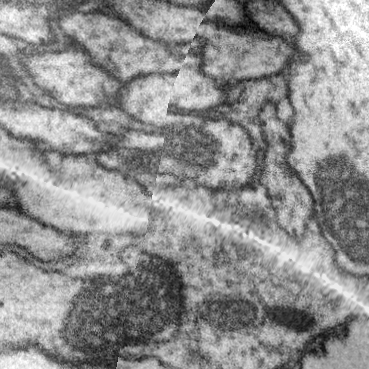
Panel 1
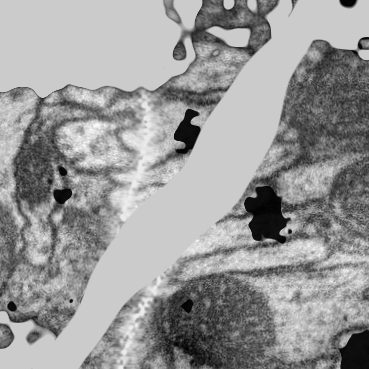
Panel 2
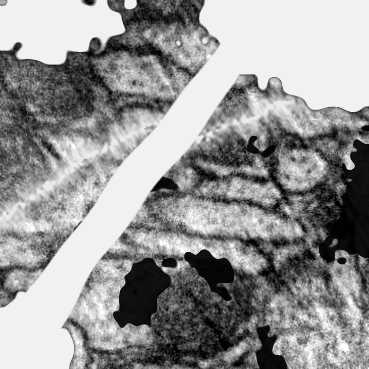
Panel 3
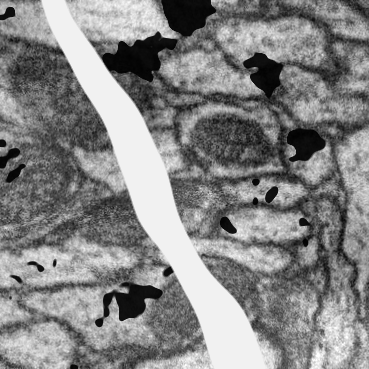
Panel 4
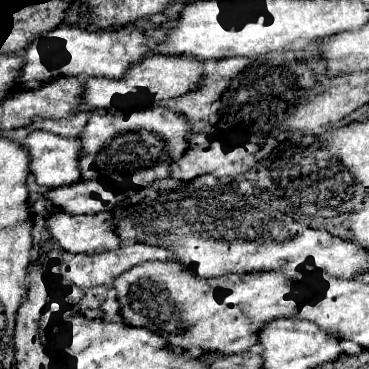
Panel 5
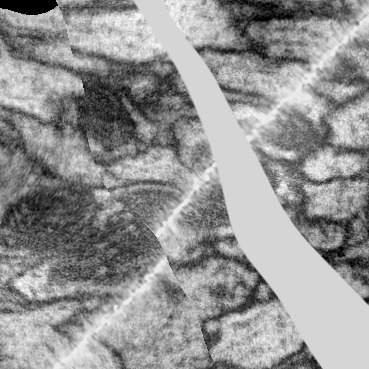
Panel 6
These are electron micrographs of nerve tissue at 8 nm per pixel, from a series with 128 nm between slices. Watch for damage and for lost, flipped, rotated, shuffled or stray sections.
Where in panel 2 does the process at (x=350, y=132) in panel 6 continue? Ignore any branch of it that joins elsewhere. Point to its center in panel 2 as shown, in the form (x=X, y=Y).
(x=87, y=144)

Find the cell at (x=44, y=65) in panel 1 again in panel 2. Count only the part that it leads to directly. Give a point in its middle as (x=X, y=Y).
(x=217, y=65)

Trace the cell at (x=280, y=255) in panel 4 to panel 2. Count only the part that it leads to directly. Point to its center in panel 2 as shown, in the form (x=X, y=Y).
(x=304, y=251)

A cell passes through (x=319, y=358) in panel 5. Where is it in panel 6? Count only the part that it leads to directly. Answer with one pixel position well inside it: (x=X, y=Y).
(x=90, y=365)

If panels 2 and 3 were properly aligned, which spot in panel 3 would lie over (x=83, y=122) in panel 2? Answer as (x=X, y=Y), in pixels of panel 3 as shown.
(x=288, y=151)

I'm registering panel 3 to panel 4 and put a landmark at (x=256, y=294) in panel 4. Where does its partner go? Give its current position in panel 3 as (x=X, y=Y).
(x=266, y=308)

